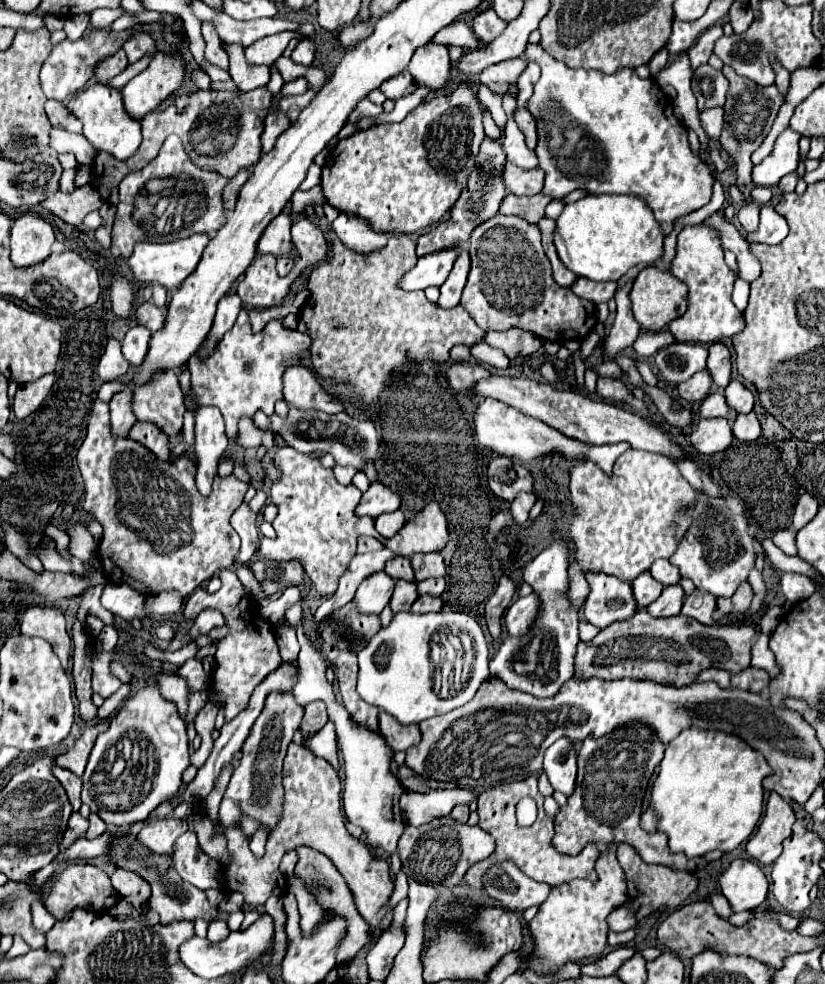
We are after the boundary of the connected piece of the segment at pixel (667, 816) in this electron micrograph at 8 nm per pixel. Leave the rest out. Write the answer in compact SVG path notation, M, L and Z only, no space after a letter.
M694 726L682 730L664 752L650 802L660 816L658 830L670 838L670 850L684 852L688 858L710 850L734 850L752 834L762 816L762 780L770 774L762 754L736 734Z

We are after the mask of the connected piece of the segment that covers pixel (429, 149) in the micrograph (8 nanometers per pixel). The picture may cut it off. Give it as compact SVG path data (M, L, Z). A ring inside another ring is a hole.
M458 84L450 94L434 96L420 104L402 122L376 124L340 140L322 168L324 198L338 210L364 218L372 228L388 234L414 234L436 222L450 210L474 168L478 148L486 138L482 128L482 106L470 84Z

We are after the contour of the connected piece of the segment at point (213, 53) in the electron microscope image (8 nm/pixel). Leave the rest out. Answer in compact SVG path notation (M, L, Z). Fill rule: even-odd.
M202 22L202 34L204 34L204 40L206 40L206 60L210 60L212 64L228 71L229 58L220 46L220 38L218 38L218 32L216 32L214 24L212 22Z

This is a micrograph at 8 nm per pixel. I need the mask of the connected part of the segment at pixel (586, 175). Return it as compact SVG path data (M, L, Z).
M540 44L526 48L526 58L536 60L542 68L540 80L534 84L534 94L528 102L528 110L536 120L538 146L536 156L540 168L546 172L546 184L542 194L562 198L572 190L586 190L588 194L632 194L642 198L654 212L664 236L674 228L674 222L694 210L706 206L712 198L714 176L710 166L700 162L692 152L686 126L674 116L674 104L656 84L656 80L642 80L630 68L618 68L614 74L600 70L572 70L564 62L554 60L542 50Z

